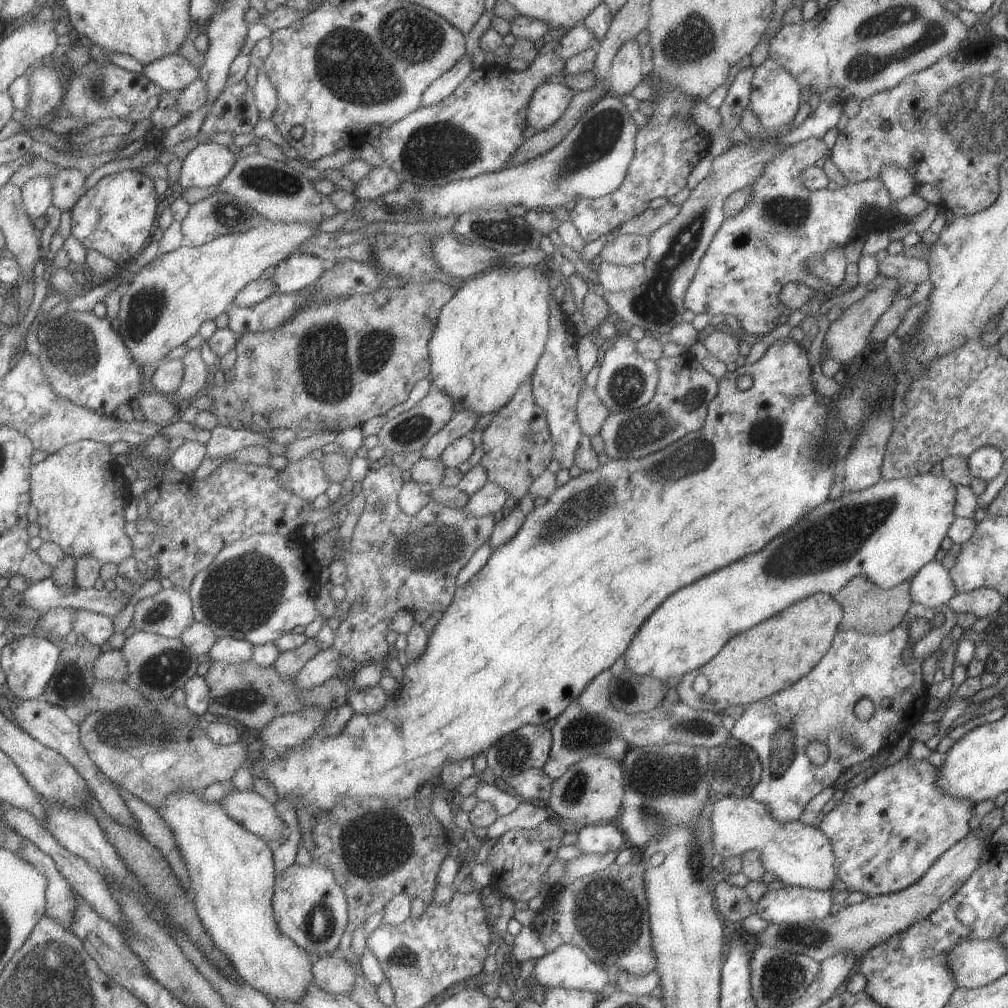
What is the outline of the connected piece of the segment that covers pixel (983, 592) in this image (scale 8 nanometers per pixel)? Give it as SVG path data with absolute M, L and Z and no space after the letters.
M981 587L953 595L946 605L954 613L971 613L977 618L994 617L999 612L1001 597L996 590Z

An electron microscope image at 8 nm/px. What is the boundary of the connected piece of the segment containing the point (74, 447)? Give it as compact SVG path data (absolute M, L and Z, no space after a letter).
M91 439L77 441L73 444L68 444L66 447L61 448L60 451L54 452L46 457L44 461L34 464L32 466L32 504L38 510L37 522L41 527L40 538L47 542L56 542L63 548L67 555L74 556L76 559L83 558L84 556L92 556L102 560L103 563L115 563L120 565L129 557L133 556L133 544L131 538L125 532L125 506L127 506L127 479L121 474L119 466L111 455L111 445L100 443Z

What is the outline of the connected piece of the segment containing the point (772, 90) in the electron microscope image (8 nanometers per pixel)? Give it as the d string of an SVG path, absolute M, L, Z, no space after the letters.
M768 58L754 68L751 79L749 110L757 117L759 124L765 130L778 129L793 120L799 106L798 82L777 61Z

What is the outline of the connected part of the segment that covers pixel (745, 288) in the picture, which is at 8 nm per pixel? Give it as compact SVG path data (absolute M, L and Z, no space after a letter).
M808 138L787 146L779 157L765 165L761 176L751 186L750 203L735 216L725 217L713 235L693 278L685 289L686 309L695 315L704 313L708 318L715 314L734 316L740 324L739 332L764 336L776 328L775 320L781 315L777 309L778 294L785 284L803 283L814 290L822 286L822 281L806 270L806 262L811 257L843 247L851 241L859 241L872 230L890 230L898 222L904 222L903 218L909 221L911 216L917 216L925 209L925 201L917 192L892 201L879 179L850 183L833 191L825 188L807 190L799 178L799 172L813 165L818 158L825 159L829 153L822 139Z

